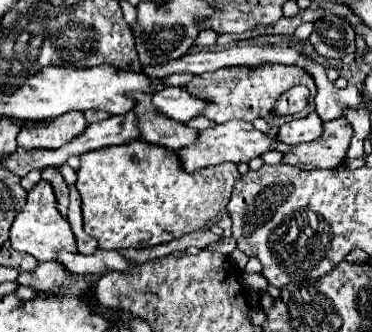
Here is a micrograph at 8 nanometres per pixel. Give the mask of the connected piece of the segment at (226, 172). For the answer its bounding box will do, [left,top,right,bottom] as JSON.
[76,139,240,251]

